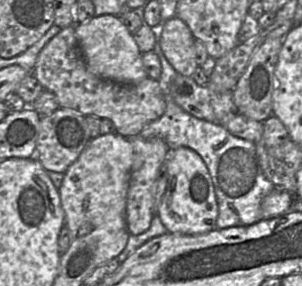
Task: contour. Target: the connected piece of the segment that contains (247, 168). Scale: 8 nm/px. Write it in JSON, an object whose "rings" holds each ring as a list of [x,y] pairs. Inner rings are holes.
{"rings":[[[161,22],[154,28],[156,43],[154,52],[161,63],[161,76],[158,79],[166,101],[164,113],[141,131],[144,139],[160,138],[166,142],[171,151],[187,147],[197,152],[206,164],[215,189],[218,203],[216,229],[249,226],[262,220],[261,202],[276,186],[263,173],[258,160],[255,143],[236,137],[225,126],[198,119],[178,106],[171,96],[171,83],[178,74],[162,52],[159,36]]]}

